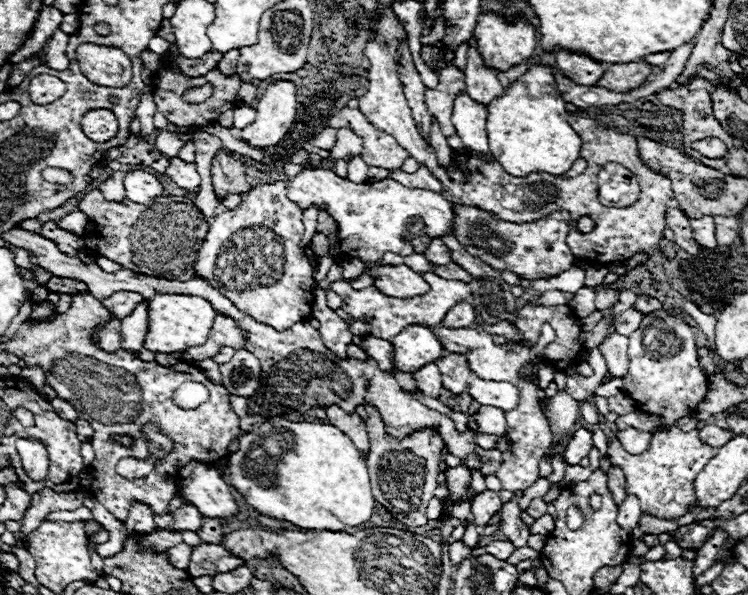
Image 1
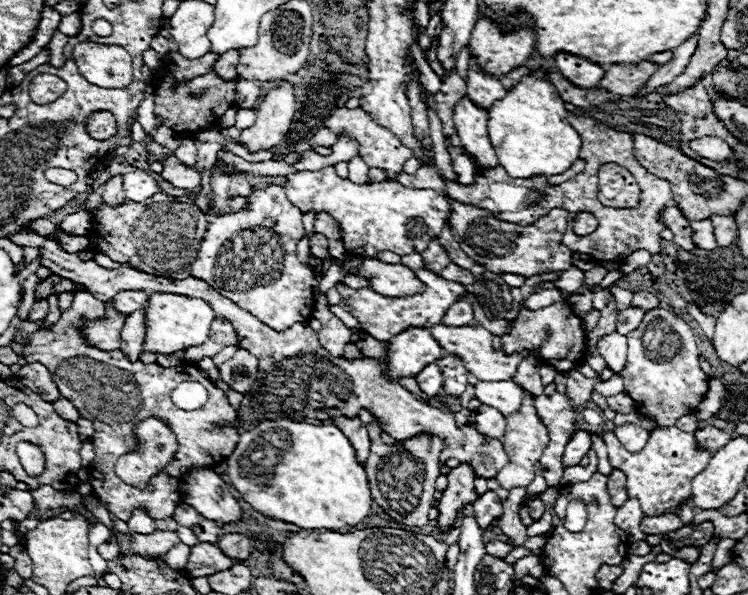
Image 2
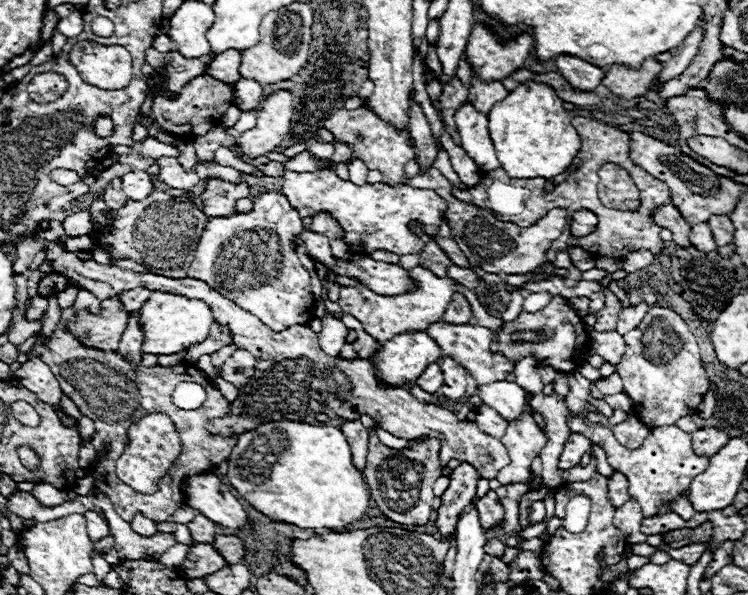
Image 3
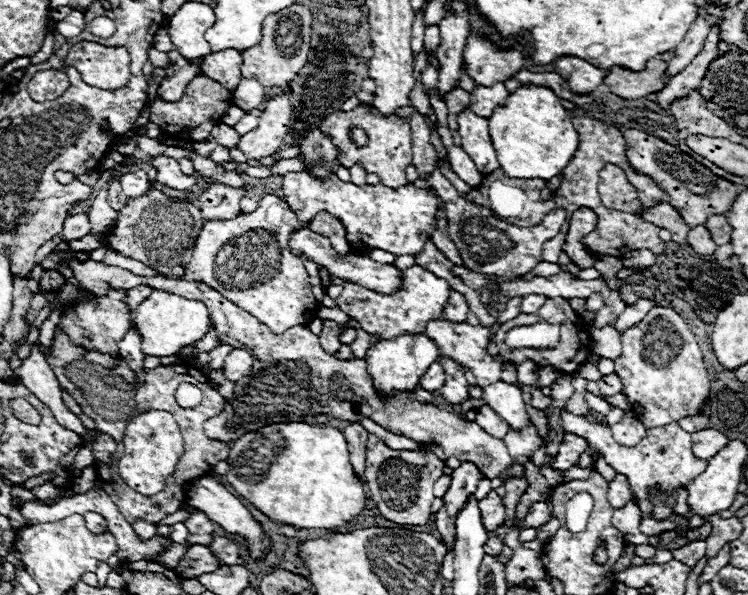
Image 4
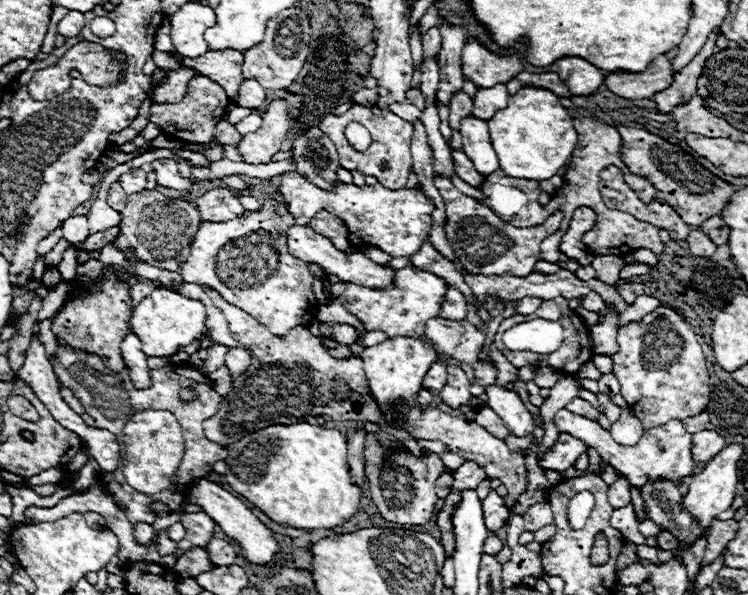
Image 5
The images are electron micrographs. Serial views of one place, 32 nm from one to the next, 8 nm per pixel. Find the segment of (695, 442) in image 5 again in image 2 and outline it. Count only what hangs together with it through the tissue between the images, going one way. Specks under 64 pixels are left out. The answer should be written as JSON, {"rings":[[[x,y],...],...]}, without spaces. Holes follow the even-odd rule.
{"rings":[[[706,426],[702,430],[696,430],[696,442],[700,442],[700,448],[706,448],[706,450],[720,450],[720,446],[726,446],[728,440],[732,440],[730,434],[714,428],[714,426]]]}

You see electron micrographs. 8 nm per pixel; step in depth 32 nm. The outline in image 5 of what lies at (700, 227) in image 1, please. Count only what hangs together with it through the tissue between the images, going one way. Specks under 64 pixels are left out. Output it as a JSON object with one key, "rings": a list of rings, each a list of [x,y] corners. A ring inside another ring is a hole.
{"rings":[[[698,228],[690,230],[690,234],[686,238],[686,244],[688,244],[688,250],[690,250],[692,256],[702,256],[702,258],[712,256],[714,250],[716,250],[712,240],[706,234],[702,234]]]}

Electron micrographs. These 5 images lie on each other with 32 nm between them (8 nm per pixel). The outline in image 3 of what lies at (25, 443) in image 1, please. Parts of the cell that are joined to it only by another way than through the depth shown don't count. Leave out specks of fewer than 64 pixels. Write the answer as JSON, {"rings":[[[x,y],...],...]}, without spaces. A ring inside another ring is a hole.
{"rings":[[[20,448],[18,450],[18,454],[20,454],[20,458],[24,460],[24,466],[26,468],[30,468],[30,470],[34,470],[36,466],[38,466],[38,456],[36,456],[36,452],[34,450],[30,450],[30,448]]]}

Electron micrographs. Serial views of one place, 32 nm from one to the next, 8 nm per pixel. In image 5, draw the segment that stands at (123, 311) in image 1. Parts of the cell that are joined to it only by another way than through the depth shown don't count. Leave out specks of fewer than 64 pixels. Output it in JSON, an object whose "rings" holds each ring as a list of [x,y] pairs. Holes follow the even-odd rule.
{"rings":[[[140,280],[140,282],[136,282],[136,284],[132,286],[132,290],[130,290],[132,306],[136,306],[138,302],[142,302],[142,300],[148,296],[148,292],[152,292],[154,288],[156,288],[156,284],[154,284],[152,280]]]}

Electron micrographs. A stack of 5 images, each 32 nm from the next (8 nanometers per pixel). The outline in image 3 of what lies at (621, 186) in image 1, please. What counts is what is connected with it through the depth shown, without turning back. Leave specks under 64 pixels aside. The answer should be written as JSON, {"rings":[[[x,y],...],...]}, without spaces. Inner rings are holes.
{"rings":[[[606,164],[600,168],[598,176],[598,196],[600,202],[604,202],[604,206],[616,210],[636,210],[640,206],[638,188],[634,186],[624,168],[616,164]]]}

